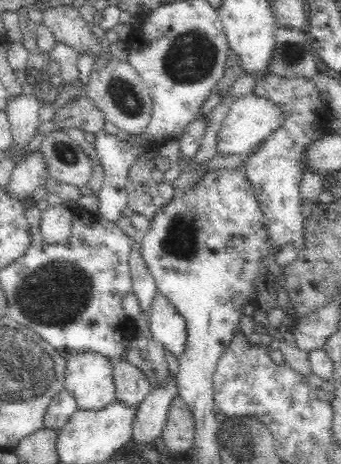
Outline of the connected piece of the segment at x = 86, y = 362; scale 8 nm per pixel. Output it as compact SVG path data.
M95 351L71 353L67 356L65 389L75 397L77 408L100 409L116 399L112 365L109 357Z

